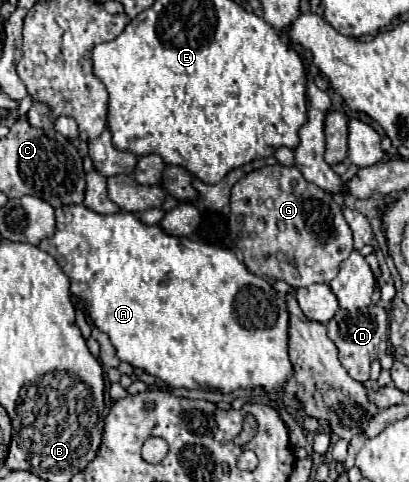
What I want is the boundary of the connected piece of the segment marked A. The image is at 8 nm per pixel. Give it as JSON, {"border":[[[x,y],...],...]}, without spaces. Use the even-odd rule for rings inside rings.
{"border":[[[63,205],[55,209],[55,233],[53,237],[47,237],[39,243],[43,251],[53,255],[57,263],[61,263],[61,269],[65,275],[71,279],[71,295],[77,297],[89,315],[89,319],[95,323],[97,329],[109,335],[111,345],[117,351],[117,357],[135,369],[143,369],[149,375],[155,375],[157,379],[165,381],[171,387],[185,387],[185,389],[217,389],[221,393],[231,393],[233,389],[239,387],[265,387],[267,391],[279,389],[285,385],[287,377],[293,373],[293,367],[289,363],[287,355],[287,309],[285,309],[285,299],[283,295],[275,295],[275,289],[259,275],[253,275],[233,251],[201,243],[201,241],[191,241],[189,237],[173,237],[165,233],[159,225],[145,225],[139,221],[135,213],[113,213],[113,215],[99,215],[91,211],[85,205]]]}

